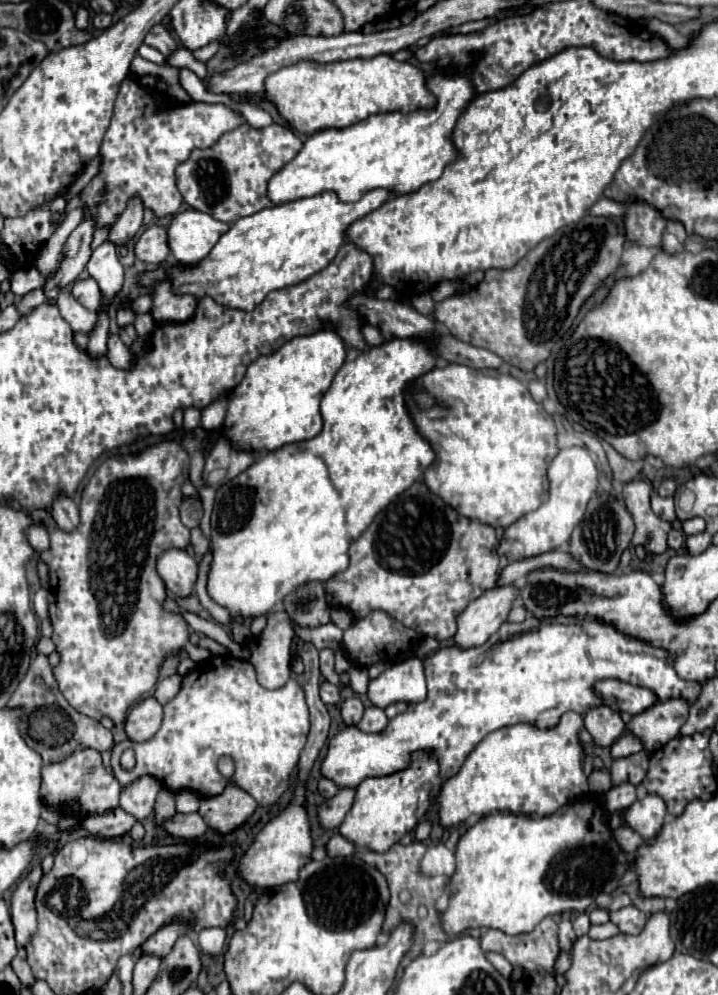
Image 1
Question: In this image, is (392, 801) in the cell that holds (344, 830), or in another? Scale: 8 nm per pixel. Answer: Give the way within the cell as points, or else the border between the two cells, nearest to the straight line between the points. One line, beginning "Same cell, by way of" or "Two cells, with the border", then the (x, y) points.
Same cell, by way of (384, 807)

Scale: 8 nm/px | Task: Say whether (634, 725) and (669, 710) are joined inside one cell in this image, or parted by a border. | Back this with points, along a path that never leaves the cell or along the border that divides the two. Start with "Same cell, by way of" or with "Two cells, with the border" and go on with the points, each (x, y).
Same cell, by way of (656, 710)

